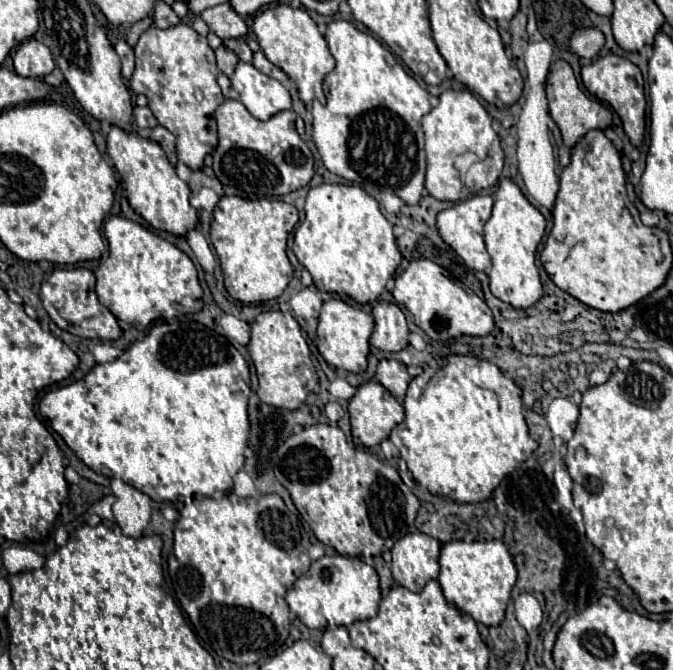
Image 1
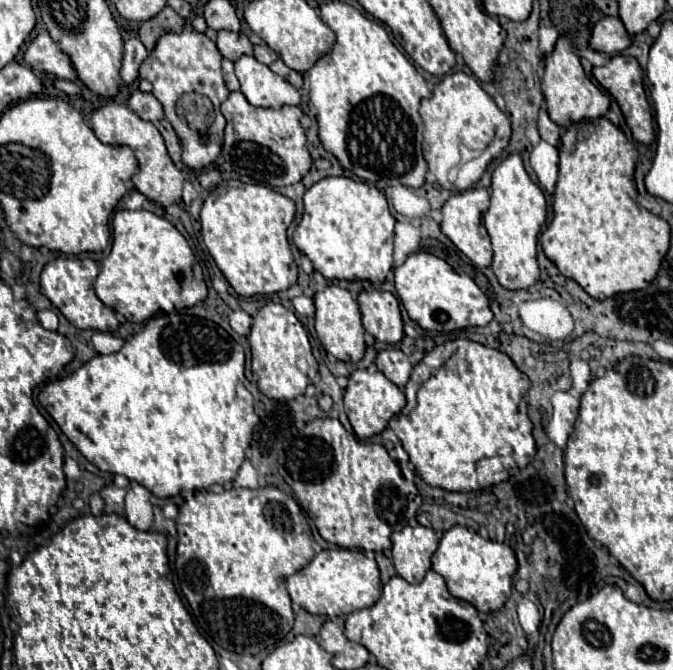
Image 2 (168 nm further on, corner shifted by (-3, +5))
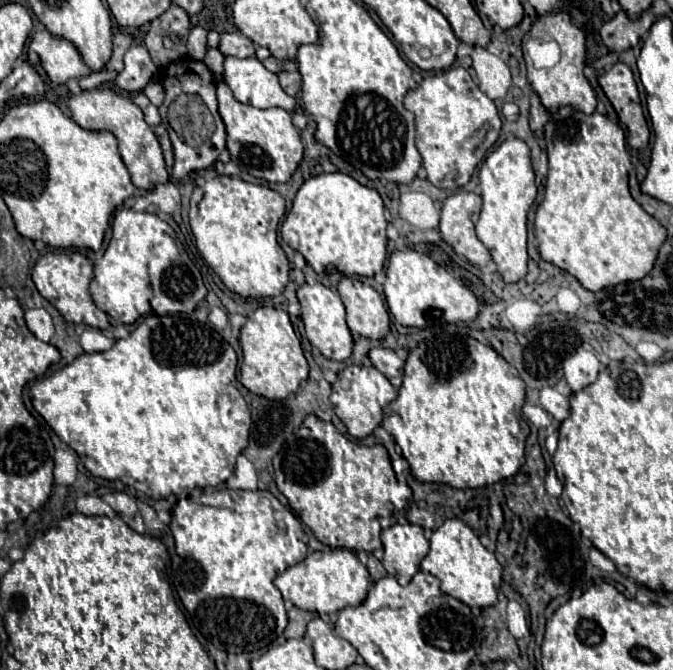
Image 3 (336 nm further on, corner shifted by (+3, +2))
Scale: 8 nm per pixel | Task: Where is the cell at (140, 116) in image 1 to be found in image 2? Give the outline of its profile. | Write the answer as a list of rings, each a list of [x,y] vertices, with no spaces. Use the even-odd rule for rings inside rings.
[[[135,90],[133,96],[129,98],[129,106],[143,120],[159,122],[163,118],[163,106],[159,104],[159,100],[153,94],[143,94],[143,92]]]

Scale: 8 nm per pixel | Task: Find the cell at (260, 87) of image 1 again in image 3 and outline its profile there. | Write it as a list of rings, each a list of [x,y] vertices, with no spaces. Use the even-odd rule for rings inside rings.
[[[225,57],[223,79],[233,91],[235,99],[259,109],[281,107],[285,111],[295,109],[295,97],[287,95],[277,81],[277,75],[267,71],[257,57],[237,59]]]

